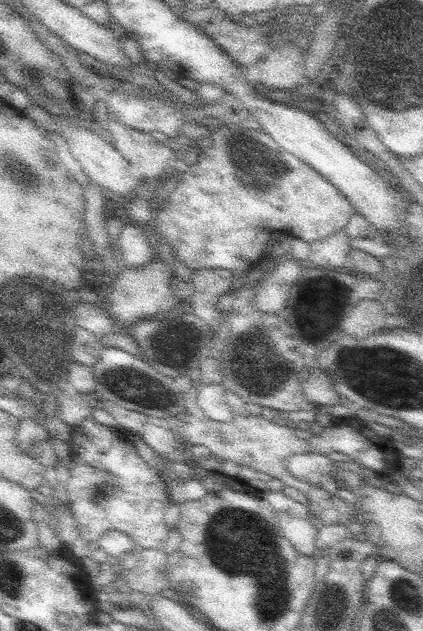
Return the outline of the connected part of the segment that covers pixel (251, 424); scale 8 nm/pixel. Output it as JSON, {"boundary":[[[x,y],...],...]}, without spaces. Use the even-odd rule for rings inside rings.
{"boundary":[[[203,361],[199,365],[201,375],[197,381],[193,381],[191,389],[183,395],[185,397],[185,411],[183,415],[175,415],[165,419],[165,427],[169,427],[177,437],[183,435],[183,439],[187,439],[187,445],[203,445],[207,447],[219,461],[233,461],[239,467],[251,467],[255,469],[259,475],[269,475],[273,479],[279,479],[281,483],[285,483],[287,487],[295,489],[295,479],[287,469],[287,459],[299,453],[321,453],[321,455],[329,455],[331,451],[335,453],[343,453],[349,459],[353,459],[355,463],[371,471],[375,471],[377,475],[393,475],[395,471],[399,471],[399,455],[397,449],[393,447],[395,443],[389,437],[383,437],[375,431],[371,431],[369,427],[363,425],[363,421],[359,421],[357,417],[349,417],[349,419],[341,419],[339,425],[335,427],[325,427],[319,435],[301,435],[295,427],[291,427],[287,423],[287,427],[273,423],[271,419],[263,419],[261,415],[251,415],[249,405],[237,397],[237,393],[225,391],[225,399],[231,405],[231,413],[233,419],[229,423],[219,423],[219,421],[211,421],[209,417],[201,415],[201,407],[197,405],[197,393],[201,387],[205,385],[221,385],[223,381],[223,371],[221,371],[221,363],[219,361]]]}

